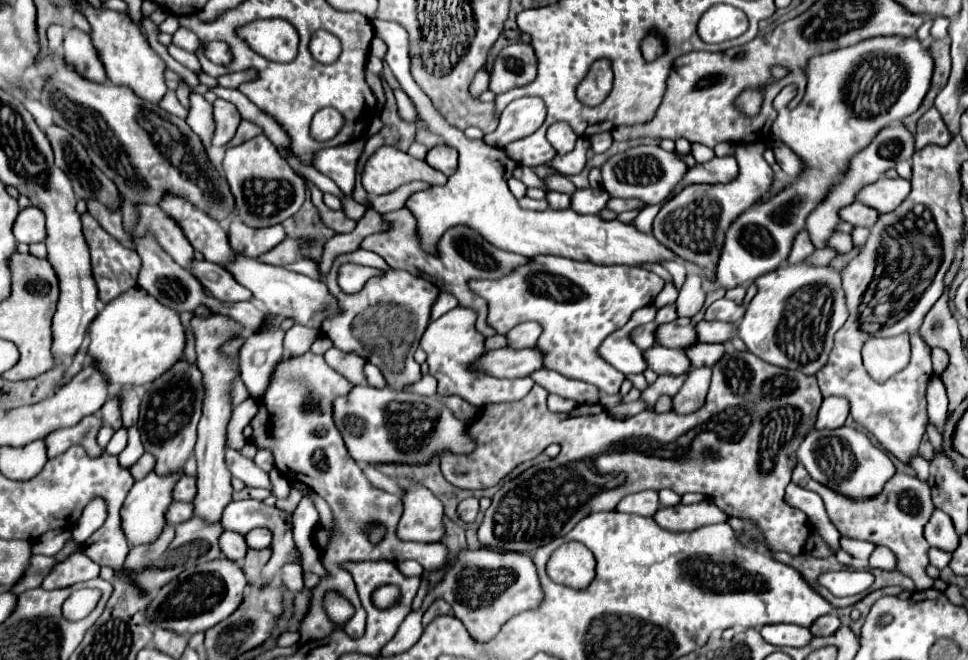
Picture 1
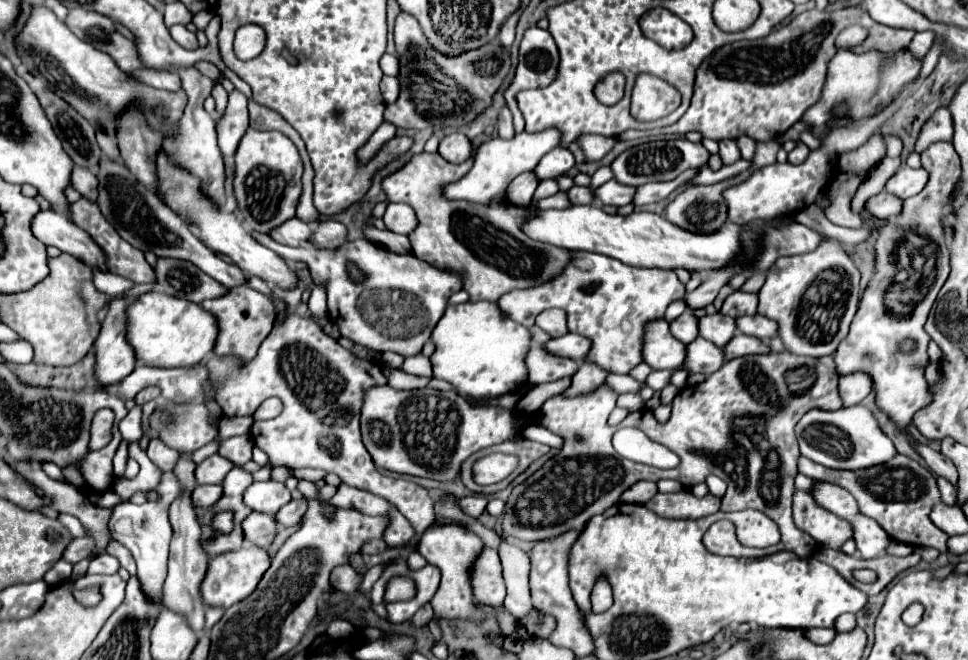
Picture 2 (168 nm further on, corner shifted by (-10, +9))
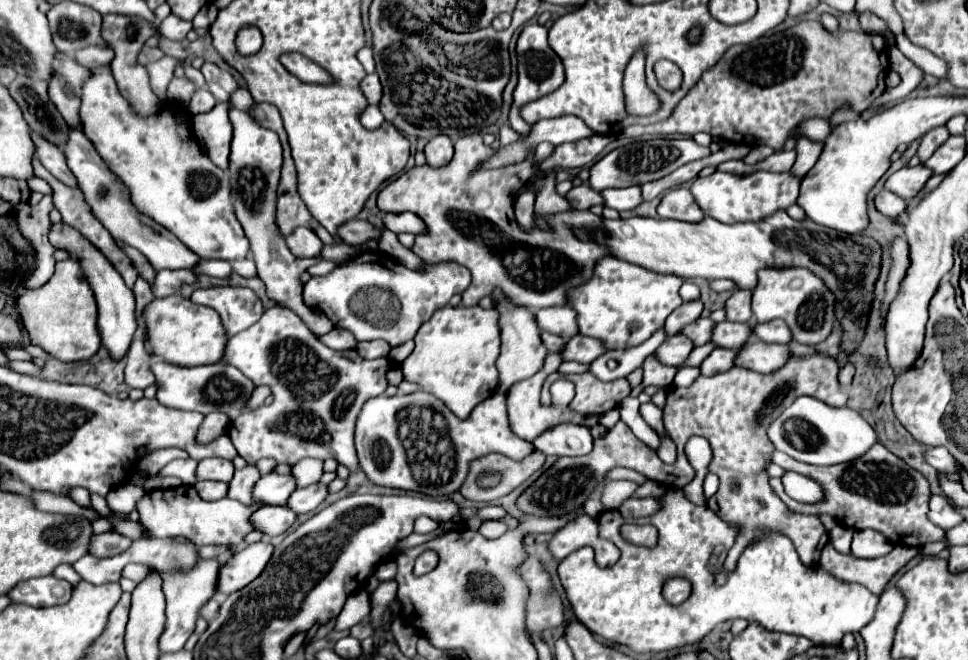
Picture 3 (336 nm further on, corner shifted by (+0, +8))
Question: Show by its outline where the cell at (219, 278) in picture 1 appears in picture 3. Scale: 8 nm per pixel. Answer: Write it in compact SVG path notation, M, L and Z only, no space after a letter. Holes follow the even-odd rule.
M70 127L68 141L64 145L64 155L66 155L68 167L74 173L76 181L78 181L78 187L84 193L84 199L90 205L94 217L110 231L112 237L126 241L130 247L134 247L142 255L146 255L156 271L160 271L160 269L192 269L198 263L198 259L200 259L198 255L194 255L170 231L166 231L154 219L142 215L132 205L130 193L128 193L126 185L108 169L108 165L96 153L96 149L92 147L92 143L88 143L86 135L80 129Z

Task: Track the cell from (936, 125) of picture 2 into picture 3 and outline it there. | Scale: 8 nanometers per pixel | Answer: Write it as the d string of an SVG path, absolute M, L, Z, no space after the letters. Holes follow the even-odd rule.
M936 127L932 131L928 131L922 141L920 141L920 147L918 147L918 157L920 157L920 163L924 163L926 159L932 157L932 153L950 137L948 129L946 127Z

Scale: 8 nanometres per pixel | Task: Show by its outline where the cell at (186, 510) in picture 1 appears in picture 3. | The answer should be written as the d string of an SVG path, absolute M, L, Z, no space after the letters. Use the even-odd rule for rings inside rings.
M198 481L194 487L200 493L200 497L206 501L224 499L228 493L228 483L220 483L220 481Z

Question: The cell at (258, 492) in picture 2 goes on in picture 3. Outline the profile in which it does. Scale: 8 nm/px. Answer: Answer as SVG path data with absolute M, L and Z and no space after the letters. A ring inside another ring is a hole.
M270 473L260 477L260 481L254 487L254 499L266 503L266 505L286 505L288 497L296 489L294 475L280 475Z

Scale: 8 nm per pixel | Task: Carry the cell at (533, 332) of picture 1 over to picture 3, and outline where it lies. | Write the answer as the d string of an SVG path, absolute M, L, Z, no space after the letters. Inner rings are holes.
M564 305L564 307L548 307L548 309L536 311L536 323L544 331L550 331L550 333L560 335L564 339L570 339L572 335L578 333L576 311L572 311L572 307L568 307L568 305Z

